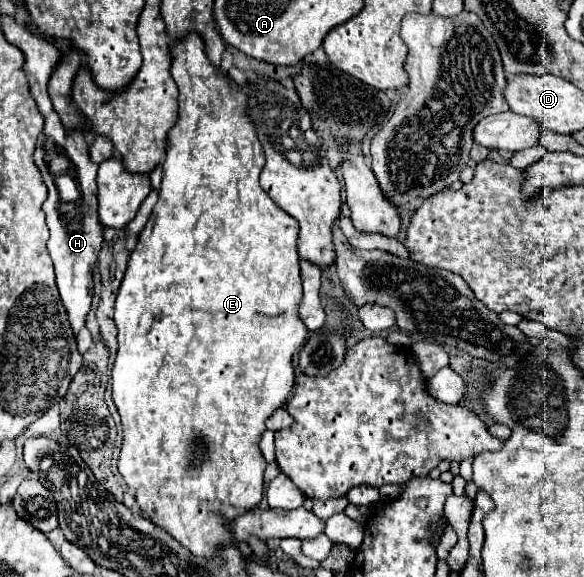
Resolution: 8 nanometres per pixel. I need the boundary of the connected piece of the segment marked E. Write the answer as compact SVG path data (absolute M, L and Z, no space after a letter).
M187 36L183 42L177 42L171 50L173 66L171 74L179 88L179 122L169 130L167 138L167 156L163 162L163 182L159 202L153 208L149 222L139 234L137 246L129 258L125 278L121 282L117 302L115 302L115 324L119 328L119 350L113 366L113 402L121 416L123 424L123 446L119 456L119 474L125 484L135 490L135 500L141 512L169 536L173 536L181 546L191 554L205 560L215 558L215 554L229 544L235 544L233 532L227 528L229 520L253 510L263 498L263 472L265 458L259 450L259 440L265 430L265 420L281 408L293 388L293 354L307 340L307 326L299 318L299 300L303 298L301 276L299 276L299 254L297 254L297 220L287 216L259 186L259 172L265 166L263 148L255 136L253 124L245 112L247 94L231 90L231 78L217 70L207 56L203 54L203 40L199 36Z

